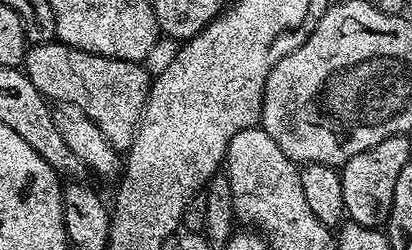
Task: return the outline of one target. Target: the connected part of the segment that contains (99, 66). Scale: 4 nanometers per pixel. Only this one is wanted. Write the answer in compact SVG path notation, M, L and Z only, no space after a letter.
M57 40L31 45L24 63L24 72L47 100L80 107L119 152L129 150L136 140L152 81L146 68L140 62L84 52Z

